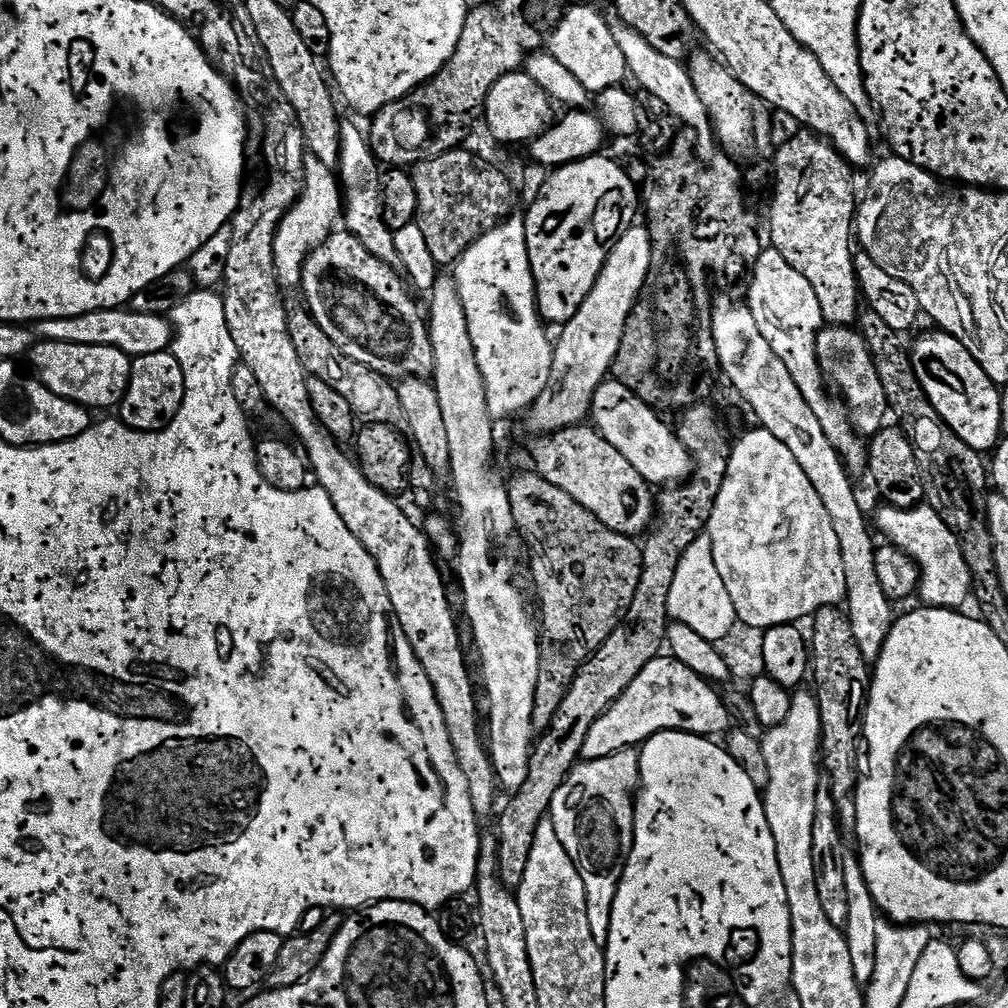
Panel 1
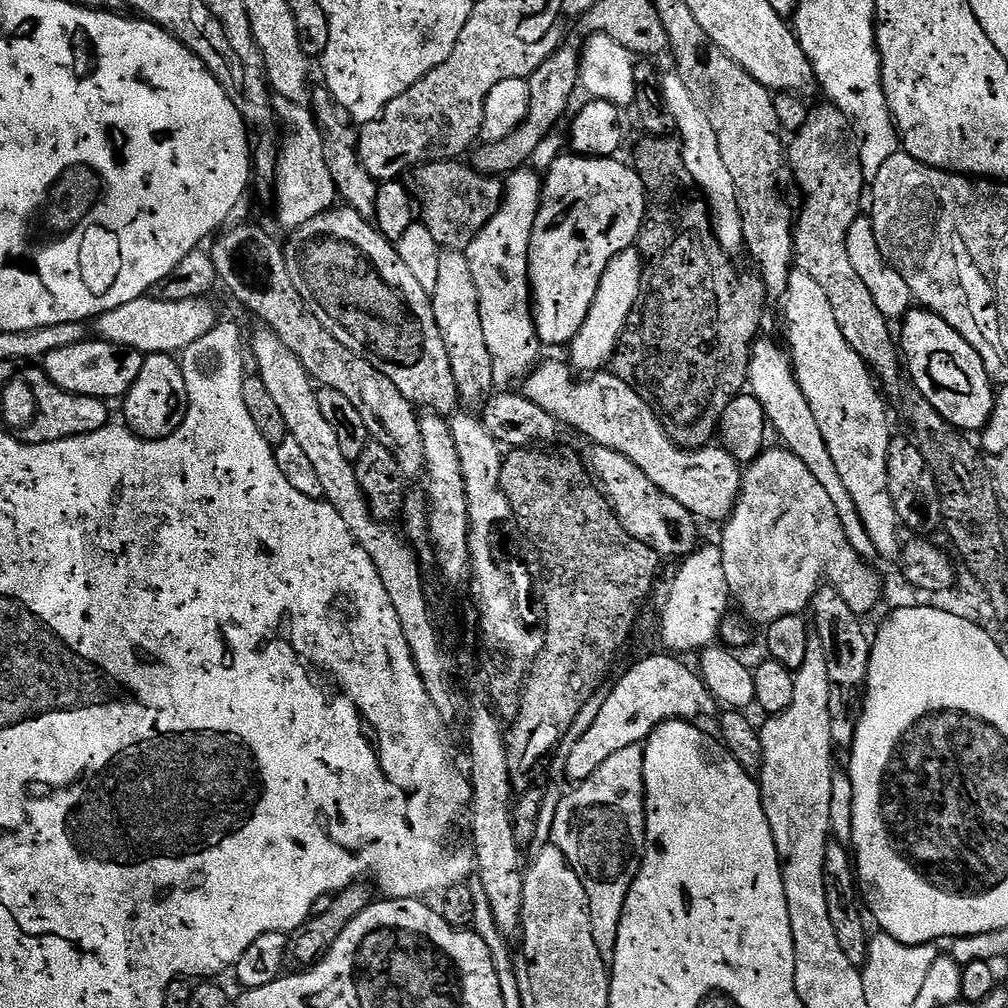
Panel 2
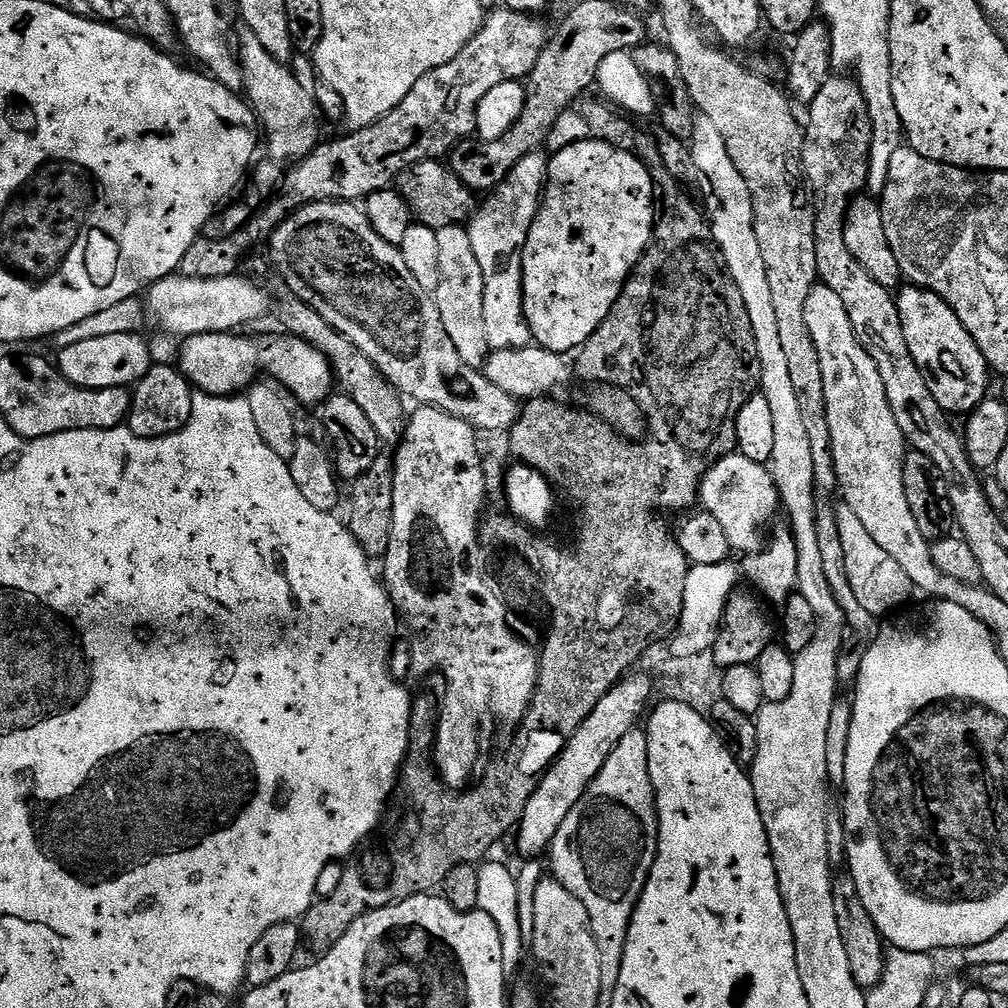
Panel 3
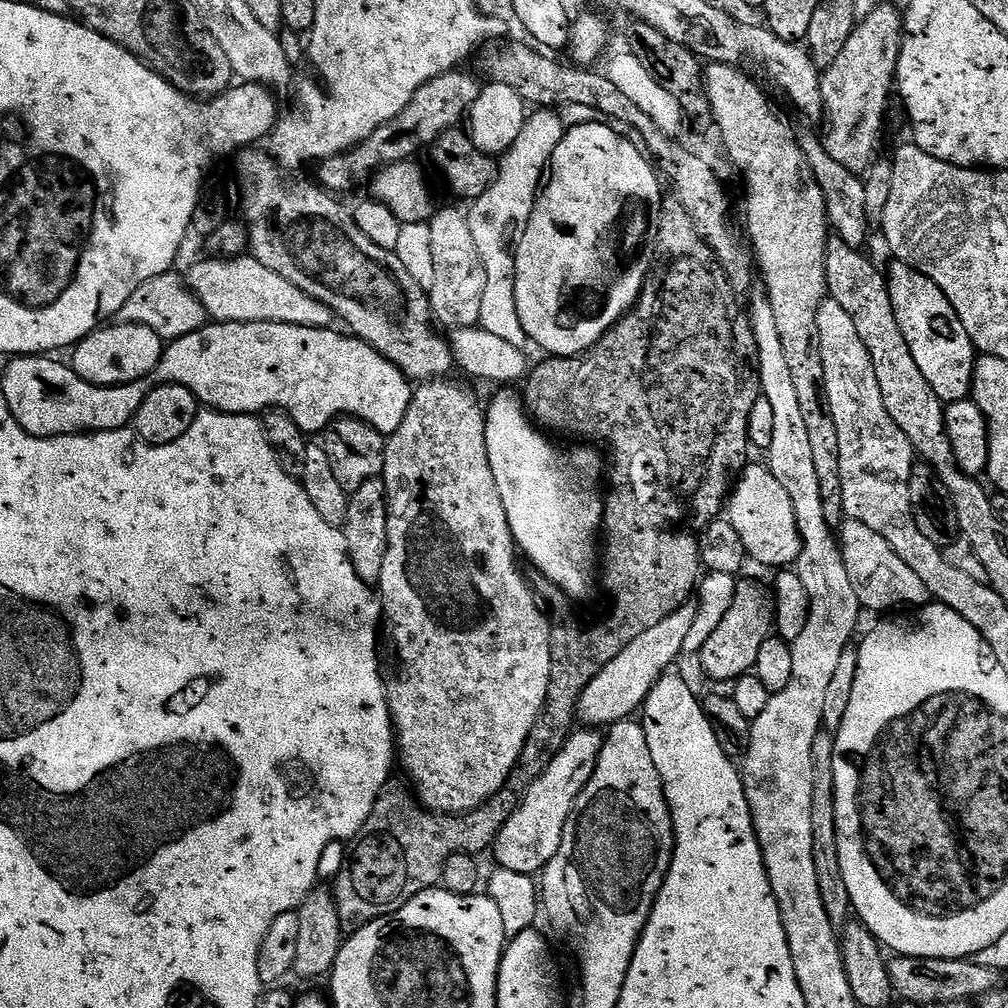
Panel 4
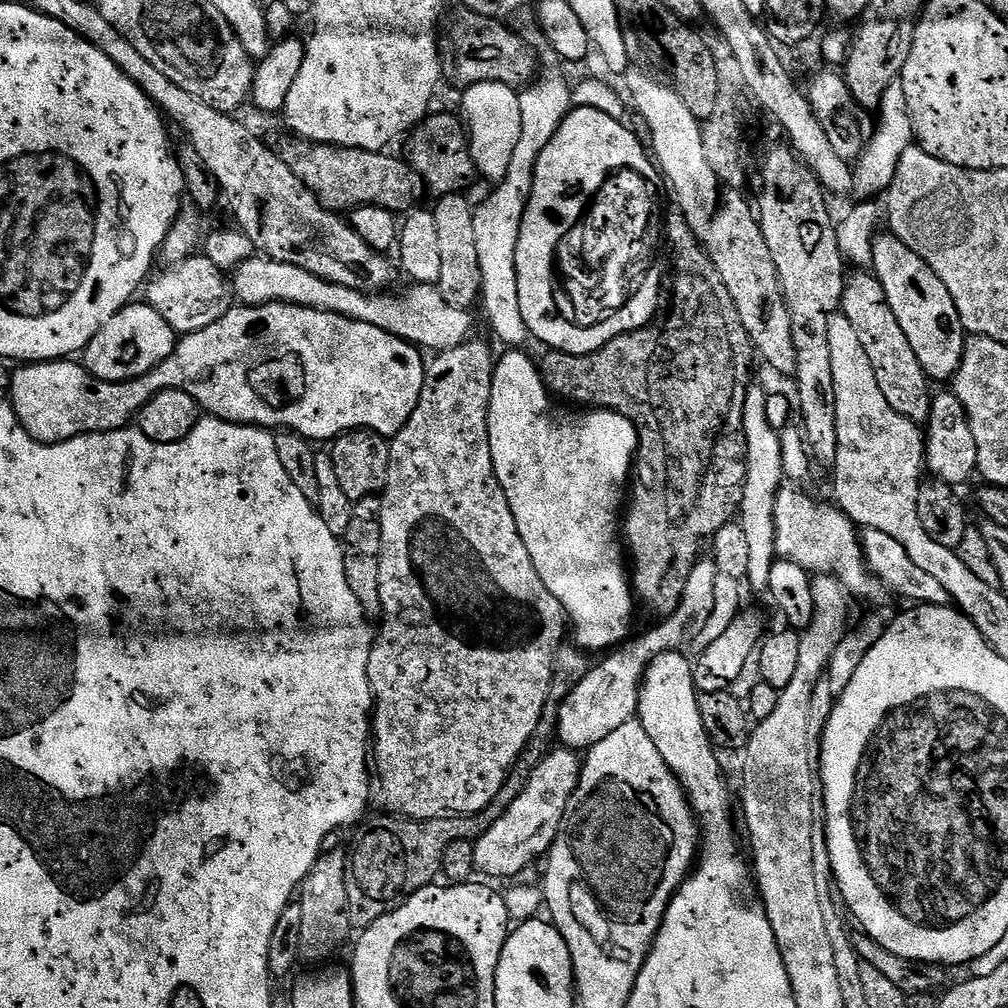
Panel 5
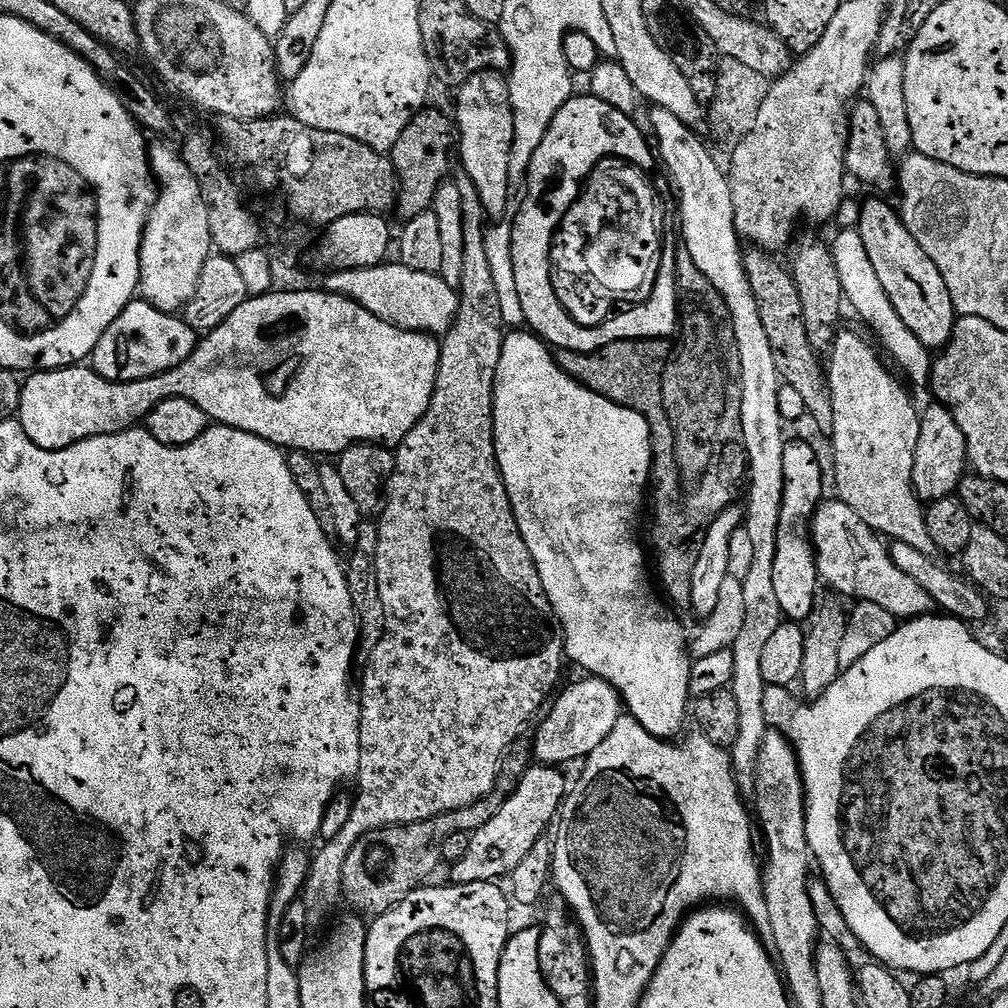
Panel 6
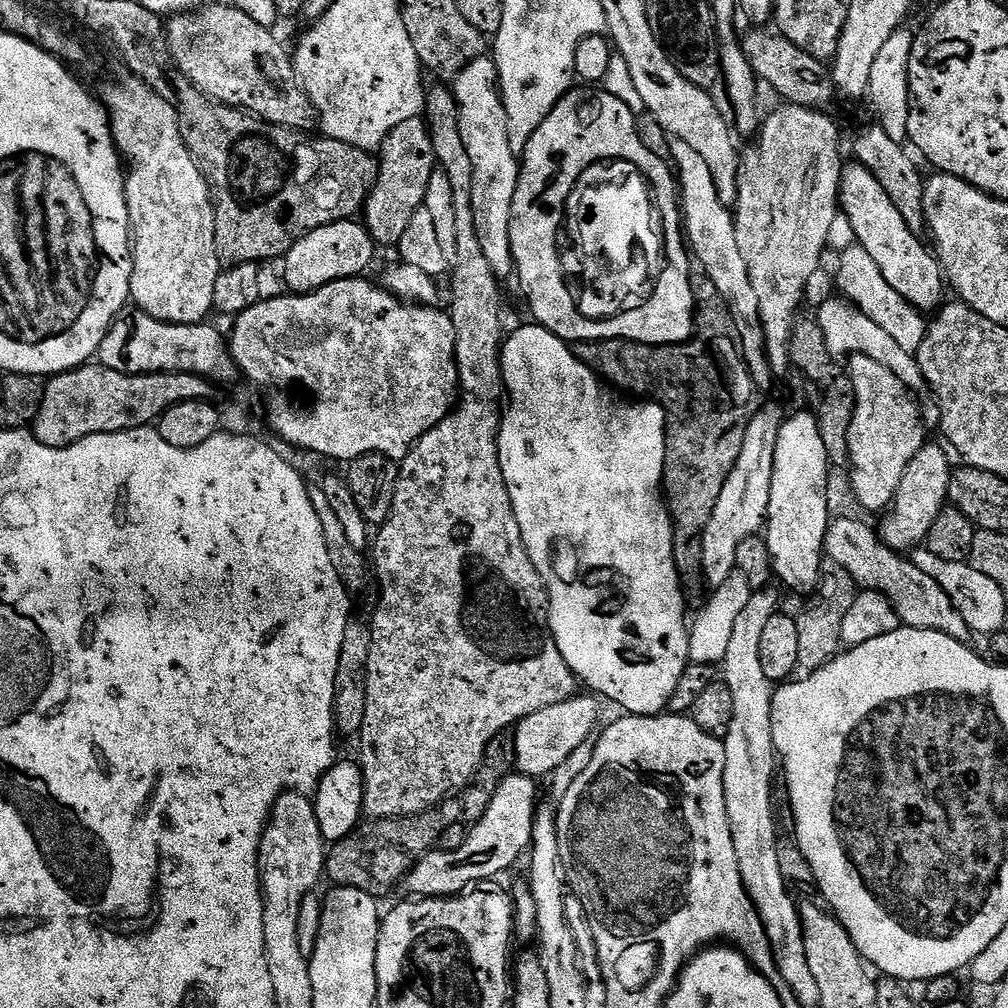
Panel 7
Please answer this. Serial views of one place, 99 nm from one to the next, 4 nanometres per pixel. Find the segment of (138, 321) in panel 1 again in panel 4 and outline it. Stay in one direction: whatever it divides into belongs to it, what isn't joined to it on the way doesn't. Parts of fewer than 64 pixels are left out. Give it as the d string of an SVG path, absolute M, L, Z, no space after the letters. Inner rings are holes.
M251 254L235 258L200 260L189 272L186 283L202 302L205 313L216 322L278 322L311 328L331 328L338 317L322 302L310 298L298 286L286 282L282 274L266 270Z

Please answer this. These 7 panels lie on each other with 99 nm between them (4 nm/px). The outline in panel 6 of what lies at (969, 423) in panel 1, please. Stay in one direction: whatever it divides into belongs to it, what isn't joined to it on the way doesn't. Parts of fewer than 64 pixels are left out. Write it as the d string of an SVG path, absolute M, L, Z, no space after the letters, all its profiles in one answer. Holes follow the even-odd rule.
M865 199L860 206L858 231L866 245L866 254L870 254L870 263L882 281L882 287L886 289L886 294L890 294L894 310L898 310L898 318L906 322L914 338L918 338L924 348L945 349L951 341L958 313L950 298L950 290L946 290L942 274L938 274L938 266L934 266L922 246L914 242L914 234L906 230L899 211L884 200Z

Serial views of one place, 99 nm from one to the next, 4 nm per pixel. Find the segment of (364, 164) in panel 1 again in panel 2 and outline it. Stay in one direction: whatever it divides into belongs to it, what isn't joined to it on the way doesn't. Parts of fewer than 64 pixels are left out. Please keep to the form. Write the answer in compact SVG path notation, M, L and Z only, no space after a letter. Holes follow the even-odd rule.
M327 86L312 88L310 111L316 117L316 125L320 127L322 154L326 154L326 170L330 170L330 178L334 178L337 197L347 207L362 214L362 218L372 220L376 214L378 182L360 160L360 137L352 116L345 108L340 107Z

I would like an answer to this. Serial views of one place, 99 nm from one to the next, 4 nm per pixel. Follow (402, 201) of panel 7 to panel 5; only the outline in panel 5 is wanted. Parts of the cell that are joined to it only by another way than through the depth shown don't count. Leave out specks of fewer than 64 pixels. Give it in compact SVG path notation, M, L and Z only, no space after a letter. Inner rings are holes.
M440 112L429 114L412 129L408 140L408 153L406 159L416 172L417 177L433 192L433 197L439 198L441 196L454 196L463 193L464 188L468 188L472 184L472 179L477 179L478 173L476 170L476 163L472 157L472 151L468 145L468 129L465 121L459 115L451 116L448 112Z

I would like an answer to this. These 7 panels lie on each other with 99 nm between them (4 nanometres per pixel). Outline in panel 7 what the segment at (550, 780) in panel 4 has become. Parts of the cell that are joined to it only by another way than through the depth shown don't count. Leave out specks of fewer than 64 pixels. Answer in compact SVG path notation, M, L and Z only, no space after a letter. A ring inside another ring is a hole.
M505 775L496 787L494 798L477 824L468 828L468 837L453 852L433 850L421 856L404 877L403 887L408 887L416 898L443 898L455 896L473 886L491 881L504 872L520 855L529 851L536 816L536 784L531 776Z

